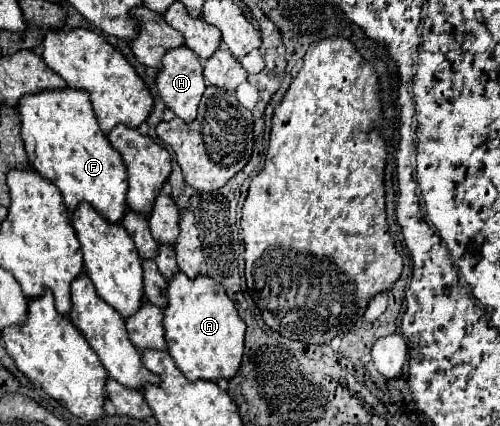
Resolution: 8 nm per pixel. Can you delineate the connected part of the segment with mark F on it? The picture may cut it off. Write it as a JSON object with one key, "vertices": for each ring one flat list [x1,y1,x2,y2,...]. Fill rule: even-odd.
{"vertices":[[66,87,60,91,28,95,20,99,18,113,22,121,22,139,32,169,62,191,68,211,74,211,82,201,86,201,106,221,122,221,128,209,128,173,122,157,102,133,88,93]]}

